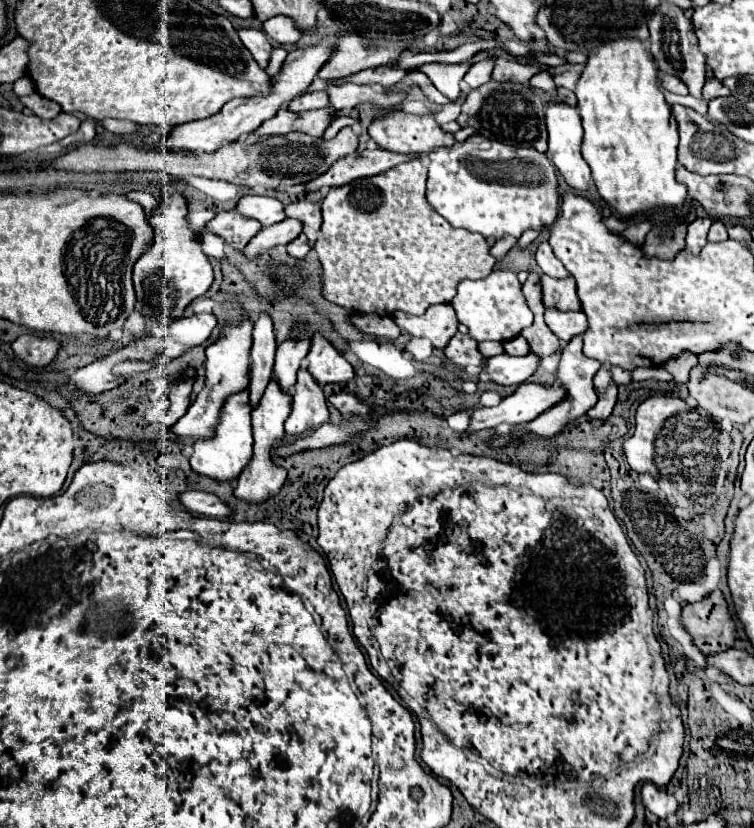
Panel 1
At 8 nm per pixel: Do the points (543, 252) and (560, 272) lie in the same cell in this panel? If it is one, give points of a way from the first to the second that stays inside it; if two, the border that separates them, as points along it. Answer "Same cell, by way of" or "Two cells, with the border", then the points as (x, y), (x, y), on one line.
Same cell, by way of (549, 266)

